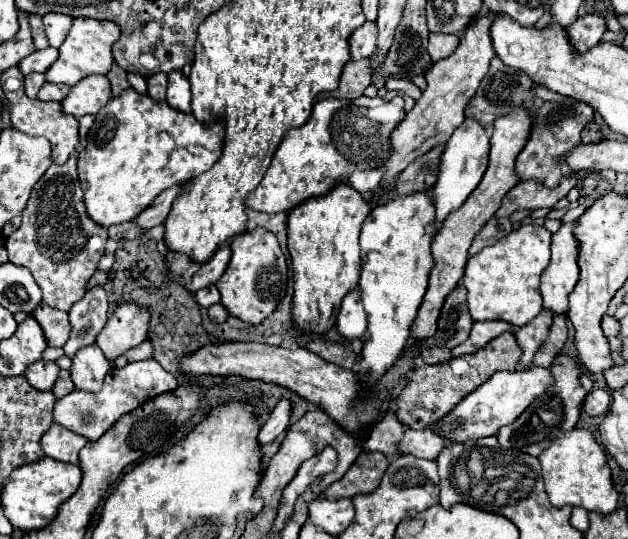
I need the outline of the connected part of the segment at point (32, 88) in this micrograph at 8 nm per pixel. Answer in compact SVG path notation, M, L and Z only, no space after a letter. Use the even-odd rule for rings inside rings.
M27 74L25 76L25 94L29 98L37 98L37 92L39 88L45 84L45 74Z

